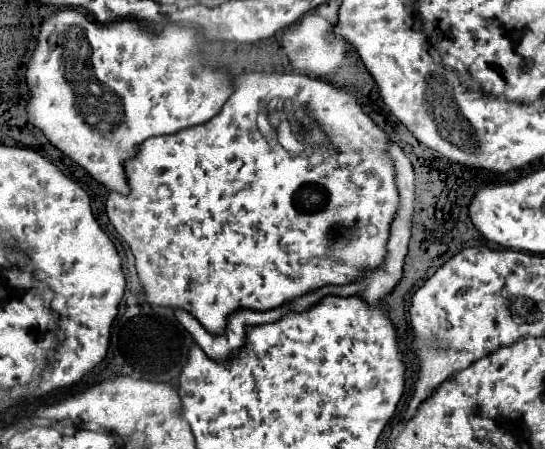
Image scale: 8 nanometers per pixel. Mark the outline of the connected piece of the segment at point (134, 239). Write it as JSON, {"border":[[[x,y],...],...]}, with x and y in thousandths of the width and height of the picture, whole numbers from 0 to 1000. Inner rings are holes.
{"border":[[[446,160],[437,167],[437,178],[429,178],[429,209],[418,218],[418,227],[411,232],[411,241],[407,241],[407,249],[404,249],[404,258],[396,258],[396,263],[389,263],[389,267],[382,267],[378,276],[367,276],[367,281],[352,281],[352,285],[341,285],[341,290],[330,290],[330,294],[323,294],[319,303],[286,303],[286,307],[272,307],[261,325],[257,325],[257,334],[253,334],[253,347],[246,347],[239,361],[231,361],[231,388],[235,388],[235,410],[239,410],[239,419],[242,419],[242,428],[235,432],[235,437],[224,437],[224,432],[213,432],[213,428],[202,428],[198,432],[198,445],[194,445],[194,477],[198,477],[198,486],[202,486],[202,494],[209,499],[209,508],[213,508],[213,517],[239,543],[239,557],[242,557],[242,566],[246,566],[246,575],[250,575],[250,601],[253,601],[253,615],[257,615],[257,628],[264,633],[264,646],[268,646],[268,655],[272,655],[272,673],[279,673],[279,677],[286,677],[286,682],[312,682],[312,686],[338,686],[338,690],[345,690],[345,695],[352,695],[360,708],[363,708],[363,717],[382,735],[382,739],[389,739],[389,744],[404,744],[407,735],[411,735],[411,726],[415,726],[415,704],[422,699],[422,695],[429,695],[429,690],[437,690],[437,686],[462,686],[462,690],[495,690],[495,686],[506,686],[506,682],[514,682],[514,677],[521,677],[525,668],[536,668],[536,664],[547,664],[547,659],[554,659],[554,655],[561,655],[565,646],[580,646],[580,641],[587,641],[587,637],[594,637],[594,633],[642,633],[646,624],[653,624],[661,610],[664,610],[664,601],[683,601],[683,597],[694,597],[697,588],[701,588],[701,579],[705,579],[705,570],[708,570],[708,539],[712,539],[712,526],[716,526],[716,494],[723,490],[723,477],[727,477],[727,463],[730,463],[730,423],[727,423],[727,405],[723,405],[723,370],[719,370],[719,356],[716,356],[716,347],[712,347],[712,316],[716,316],[716,307],[712,307],[712,298],[701,290],[701,285],[694,285],[668,249],[664,249],[664,241],[657,236],[657,227],[650,223],[650,214],[646,209],[631,209],[631,200],[617,200],[613,192],[606,192],[606,187],[598,187],[598,183],[587,183],[587,178],[576,178],[576,174],[565,174],[565,169],[554,169],[554,165],[543,163],[510,163],[510,160]],[[539,214],[554,214],[558,223],[561,223],[561,241],[565,241],[565,249],[572,254],[572,263],[580,267],[580,276],[594,290],[594,298],[602,303],[602,312],[606,312],[606,321],[609,321],[611,330],[607,330],[607,345],[611,352],[598,352],[594,361],[587,361],[587,365],[580,365],[580,370],[572,370],[569,365],[569,356],[565,352],[550,352],[550,347],[539,347],[539,343],[532,343],[532,339],[525,339],[514,321],[510,321],[510,312],[506,301],[497,310],[484,307],[484,303],[477,296],[472,281],[472,261],[477,249],[477,227],[481,223],[495,223],[495,218],[517,218],[517,223],[525,223],[525,218],[539,218]]]}

